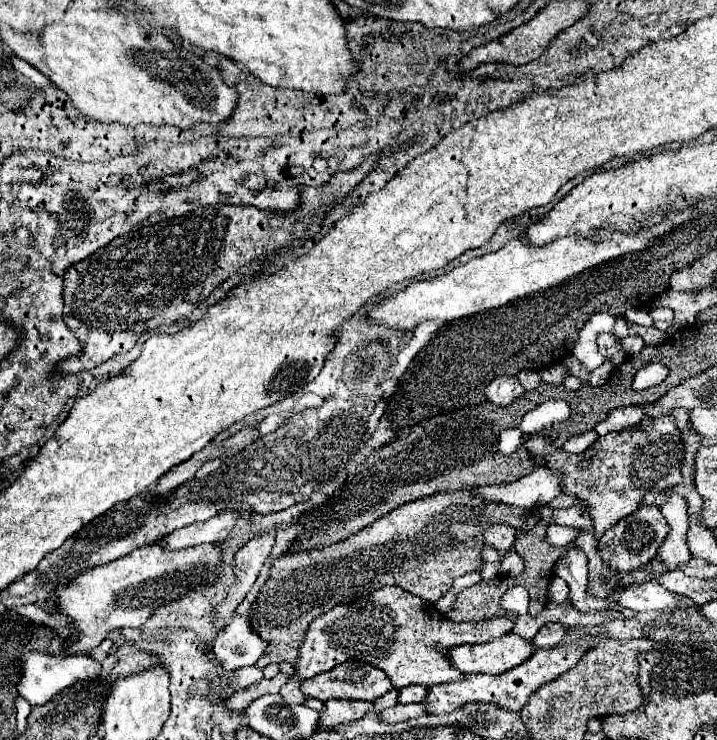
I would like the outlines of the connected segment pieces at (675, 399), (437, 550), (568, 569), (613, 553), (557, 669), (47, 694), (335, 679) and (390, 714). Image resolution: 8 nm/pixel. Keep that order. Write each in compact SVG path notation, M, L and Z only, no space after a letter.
M686 381L682 385L678 385L678 387L674 387L674 389L670 389L660 401L656 401L648 419L672 413L678 407L694 409L694 387L686 387Z
M458 489L406 503L370 527L350 535L346 541L338 541L326 549L278 557L268 583L262 587L250 611L254 631L270 641L258 667L298 661L298 647L314 617L344 601L364 599L384 585L398 585L428 603L436 603L452 587L456 577L482 571L484 533L490 525L504 523L522 529L528 513L530 509L478 497L472 489Z
M578 547L556 563L554 575L562 577L570 585L572 603L580 613L590 613L590 611L596 611L602 607L620 609L614 603L604 603L604 601L588 595L588 559L586 559L584 551L580 551Z
M644 505L642 509L634 511L632 515L620 519L616 525L606 529L606 533L600 539L596 539L596 551L602 557L606 569L612 571L612 577L622 577L650 563L656 557L666 535L668 535L668 523L660 513L660 509L654 505Z
M590 633L578 635L578 637L572 637L564 645L538 649L528 661L524 661L522 665L518 665L514 669L508 669L506 673L500 673L498 677L478 673L478 675L466 675L464 679L454 681L454 683L432 685L432 687L428 687L428 697L424 703L428 705L428 713L434 713L434 715L452 713L466 703L492 703L492 705L498 705L500 709L516 713L528 703L528 699L536 693L536 689L558 679L560 675L570 671L574 665L578 665L580 657L584 657L590 649L594 649L598 645L598 641L602 641L600 635L590 635Z
M26 653L22 657L22 681L18 685L18 693L32 705L44 705L46 701L50 701L50 697L54 697L56 693L60 693L62 689L70 687L74 681L82 681L82 679L92 679L102 671L102 665L98 661L94 661L92 657L86 655L66 655L66 657L54 657L54 655L44 655L44 653Z
M346 661L318 677L302 683L302 693L320 701L328 699L364 699L376 701L378 697L392 691L390 679L382 669L374 669L364 661Z
M412 703L412 705L396 705L390 709L384 709L380 713L380 717L388 723L398 723L398 721L408 721L408 719L416 719L426 715L426 705L422 703Z

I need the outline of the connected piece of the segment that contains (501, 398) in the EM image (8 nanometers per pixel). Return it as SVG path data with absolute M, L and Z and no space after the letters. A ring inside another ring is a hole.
M498 377L486 387L486 401L494 405L510 405L514 403L520 395L524 395L524 387L516 377Z

